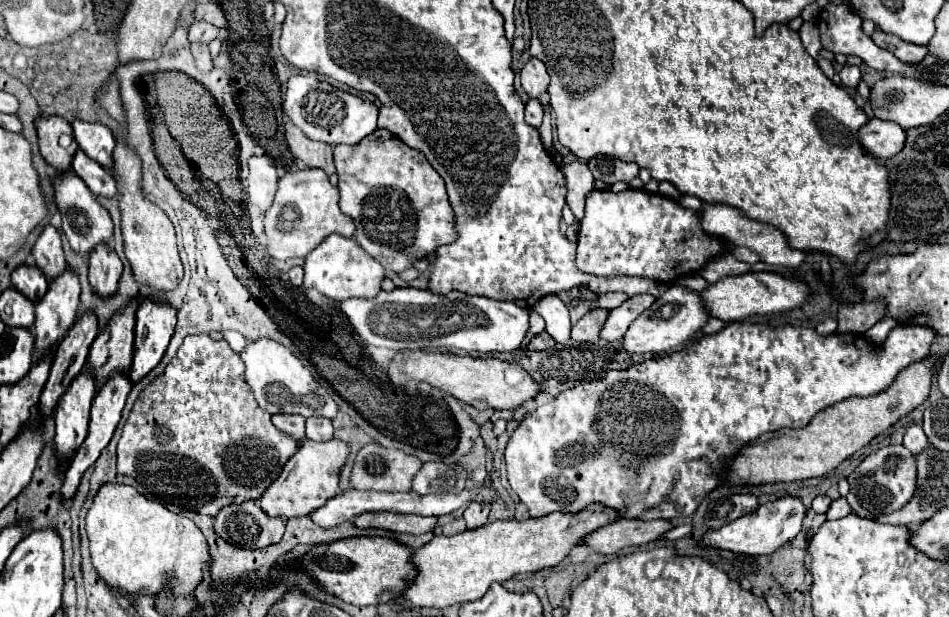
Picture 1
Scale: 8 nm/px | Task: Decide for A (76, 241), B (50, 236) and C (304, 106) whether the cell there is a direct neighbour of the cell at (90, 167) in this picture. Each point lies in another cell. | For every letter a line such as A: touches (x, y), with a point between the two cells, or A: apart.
A: touches (85, 183)
B: apart
C: apart

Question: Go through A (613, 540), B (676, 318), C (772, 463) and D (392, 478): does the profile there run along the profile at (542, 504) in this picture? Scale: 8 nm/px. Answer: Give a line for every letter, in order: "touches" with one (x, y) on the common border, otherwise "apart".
A: touches (644, 520)
B: touches (667, 353)
C: touches (819, 412)
D: apart

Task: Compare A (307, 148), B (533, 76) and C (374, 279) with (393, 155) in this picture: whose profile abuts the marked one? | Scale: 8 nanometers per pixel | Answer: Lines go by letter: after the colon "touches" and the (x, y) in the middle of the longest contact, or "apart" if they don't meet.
A: touches (333, 159)
B: apart
C: touches (370, 254)

